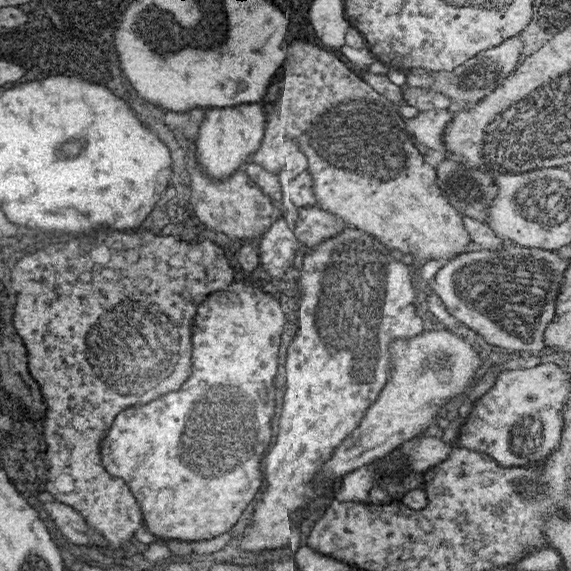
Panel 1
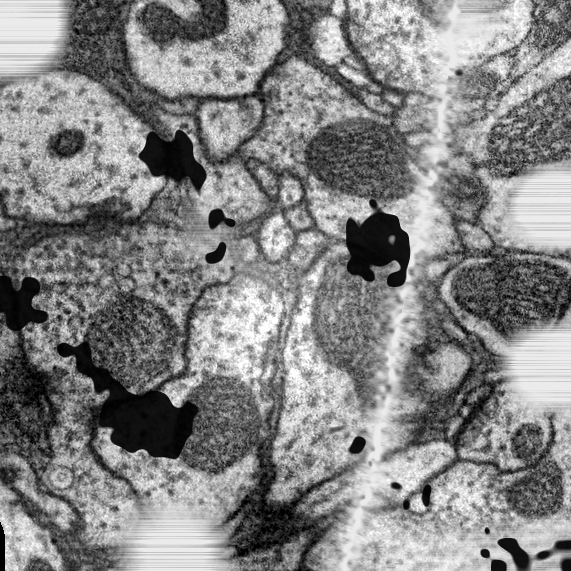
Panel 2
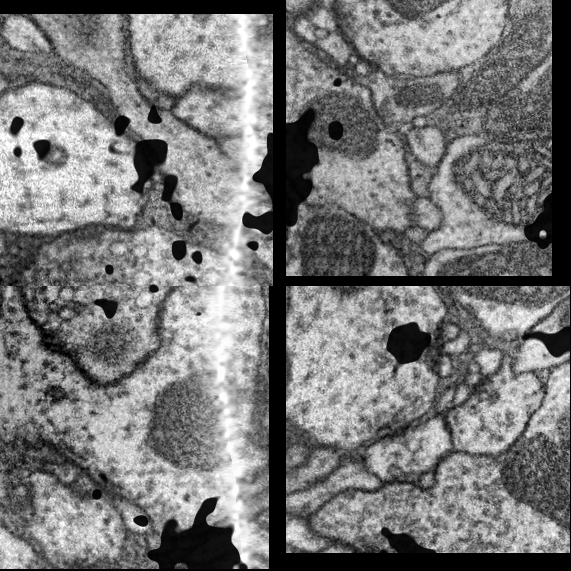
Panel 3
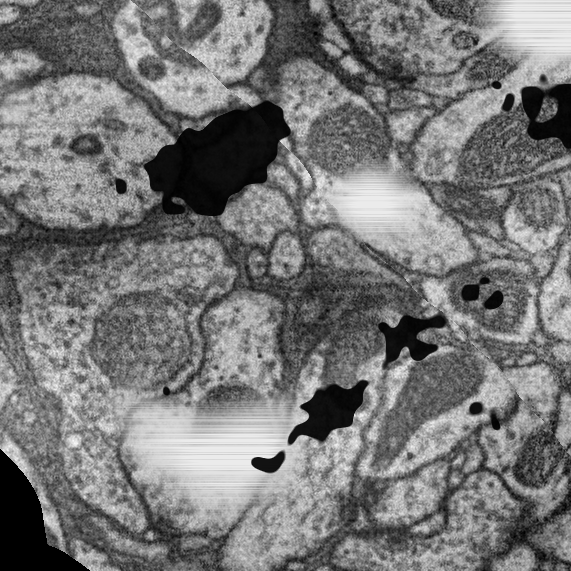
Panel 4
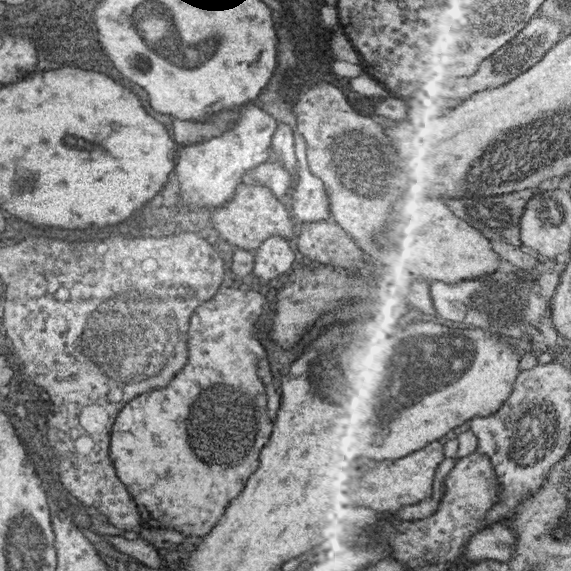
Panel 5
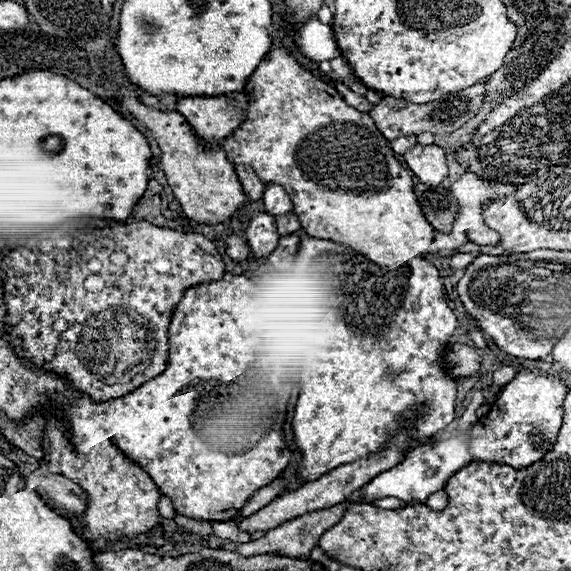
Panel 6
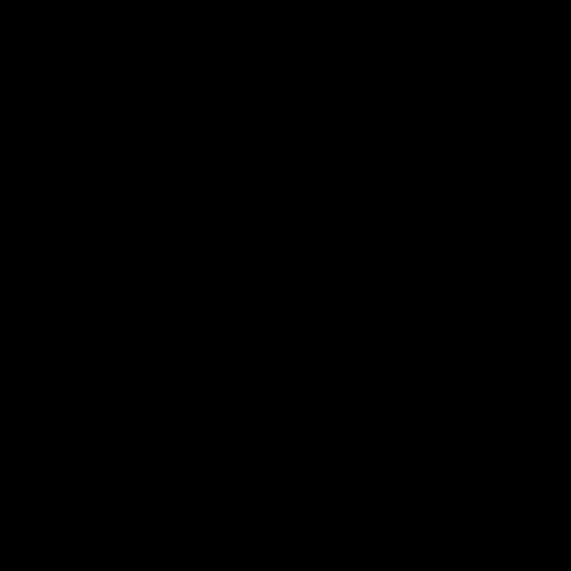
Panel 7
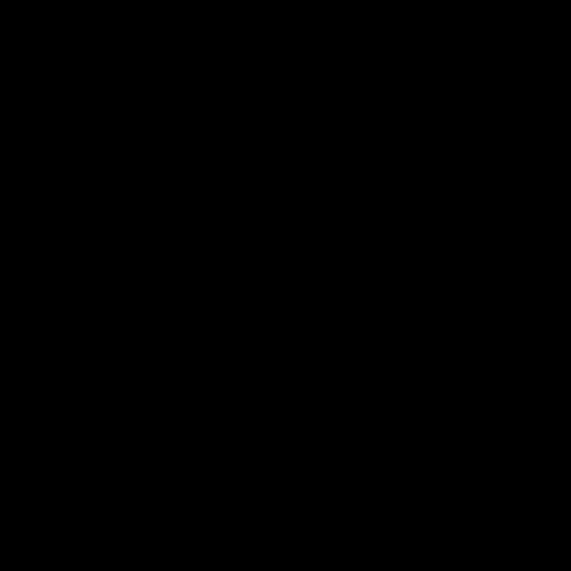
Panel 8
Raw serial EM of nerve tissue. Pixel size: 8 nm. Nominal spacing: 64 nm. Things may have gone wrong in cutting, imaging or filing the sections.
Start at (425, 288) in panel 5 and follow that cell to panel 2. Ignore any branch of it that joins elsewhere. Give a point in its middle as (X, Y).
(455, 331)

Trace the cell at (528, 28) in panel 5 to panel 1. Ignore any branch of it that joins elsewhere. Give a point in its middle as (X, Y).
(480, 76)

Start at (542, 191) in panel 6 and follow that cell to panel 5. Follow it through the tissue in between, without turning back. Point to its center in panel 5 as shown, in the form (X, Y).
(548, 222)

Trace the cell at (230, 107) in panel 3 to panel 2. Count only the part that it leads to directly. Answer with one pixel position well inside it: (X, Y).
(225, 124)

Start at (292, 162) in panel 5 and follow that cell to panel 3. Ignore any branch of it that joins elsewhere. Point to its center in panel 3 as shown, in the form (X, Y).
(362, 335)

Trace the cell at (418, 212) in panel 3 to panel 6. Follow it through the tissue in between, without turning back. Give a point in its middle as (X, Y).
(477, 231)

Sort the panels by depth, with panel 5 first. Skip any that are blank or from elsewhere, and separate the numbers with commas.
5, 4, 1, 2, 6, 3

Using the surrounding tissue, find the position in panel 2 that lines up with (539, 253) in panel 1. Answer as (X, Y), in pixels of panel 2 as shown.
(541, 259)

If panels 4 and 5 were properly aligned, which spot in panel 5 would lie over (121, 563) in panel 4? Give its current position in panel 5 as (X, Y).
(110, 559)

